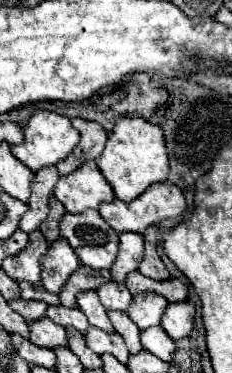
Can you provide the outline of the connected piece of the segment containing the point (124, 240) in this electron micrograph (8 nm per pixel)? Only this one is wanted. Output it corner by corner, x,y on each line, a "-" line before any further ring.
121,233
119,235
119,253
117,261
111,267
111,277
115,283
125,283
127,275
139,269
139,263
143,259
143,235
135,233

